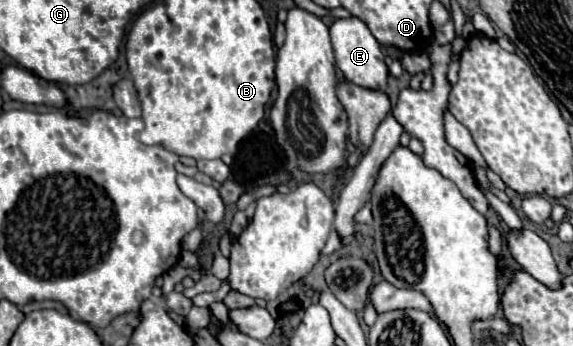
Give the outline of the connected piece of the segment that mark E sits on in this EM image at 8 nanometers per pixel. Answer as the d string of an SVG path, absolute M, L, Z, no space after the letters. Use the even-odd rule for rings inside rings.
M347 18L347 20L335 20L329 28L331 32L331 42L335 48L335 58L337 58L337 66L343 72L343 76L363 88L369 90L385 90L387 88L387 78L389 78L389 70L385 66L385 56L381 52L379 42L373 38L373 34L369 32L367 24L361 22L359 18Z

